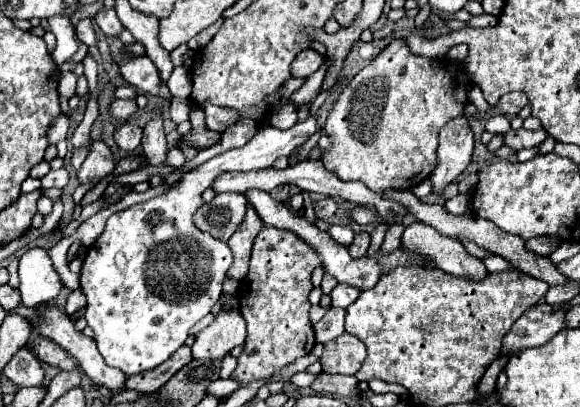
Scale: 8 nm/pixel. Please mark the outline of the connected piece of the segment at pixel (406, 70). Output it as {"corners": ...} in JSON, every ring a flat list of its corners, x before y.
{"corners":[[404,38,390,40,390,44,350,80,334,102,324,124,324,134,334,142,322,160,324,166,344,182,364,182,372,192,384,192,388,188,412,190,436,168,438,132,452,118,464,116,468,106,468,88,470,78,458,62,440,60,440,64,434,64,430,58,410,52]]}

